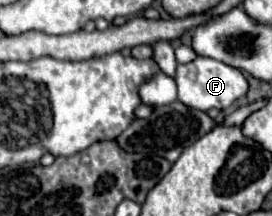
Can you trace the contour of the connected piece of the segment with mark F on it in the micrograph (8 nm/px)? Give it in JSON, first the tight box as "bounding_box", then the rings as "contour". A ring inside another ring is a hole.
{"bounding_box":[176,57,248,109],"contour":[[[196,57],[192,63],[178,65],[176,71],[176,85],[178,85],[178,101],[192,109],[228,109],[236,99],[248,93],[248,81],[240,69],[232,69],[232,65],[224,65],[222,61],[210,57]]]}

